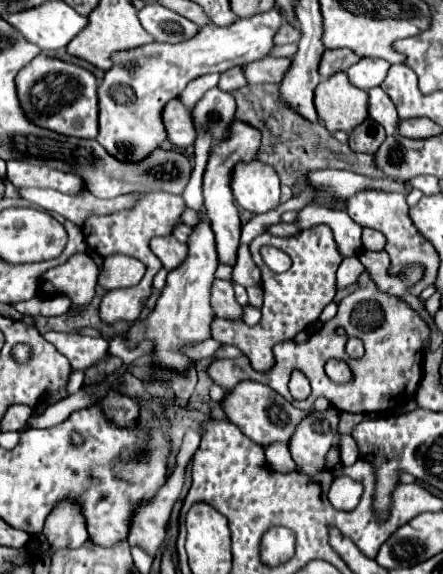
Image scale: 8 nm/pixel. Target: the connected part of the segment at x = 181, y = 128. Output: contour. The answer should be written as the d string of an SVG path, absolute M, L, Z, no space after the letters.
M171 100L163 110L163 124L167 128L167 140L177 148L187 148L195 142L197 130L193 122L193 114L181 100Z

